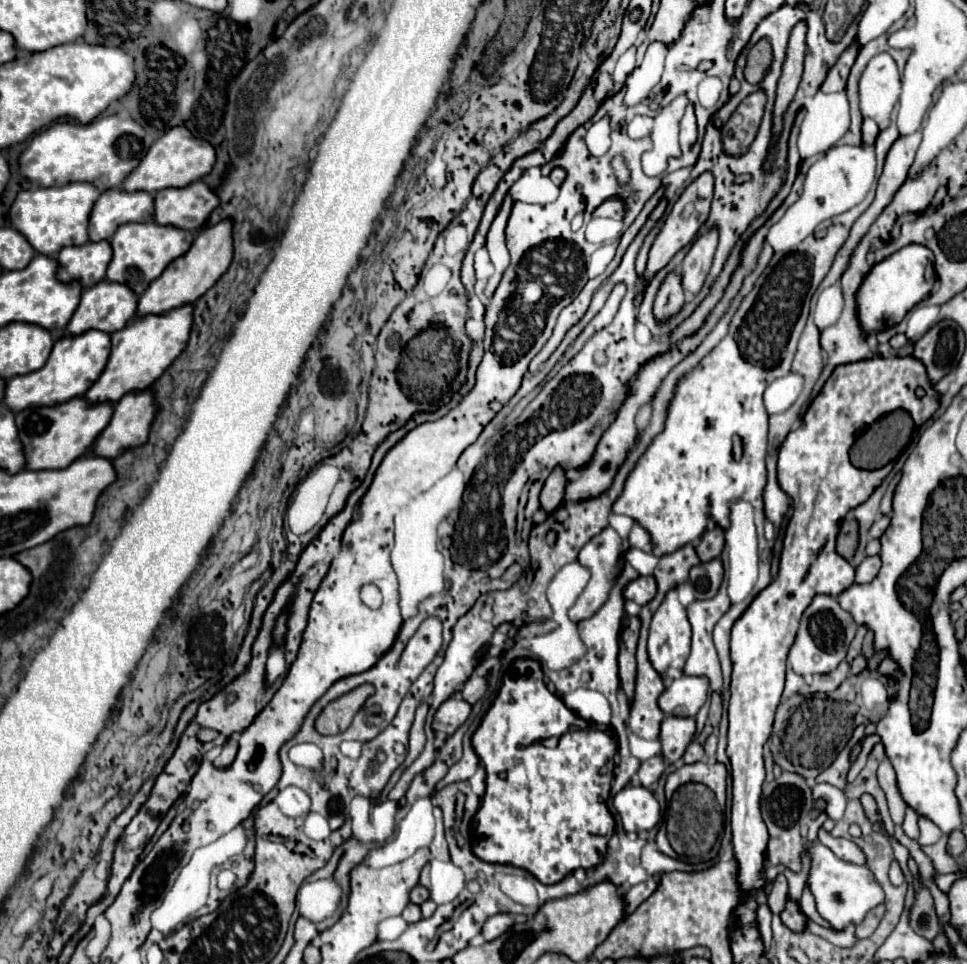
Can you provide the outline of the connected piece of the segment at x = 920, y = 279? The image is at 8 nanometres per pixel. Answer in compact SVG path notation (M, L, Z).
M907 245L895 251L893 255L885 257L883 261L875 263L875 267L871 267L871 271L865 275L855 295L857 319L865 335L875 333L881 325L892 327L900 323L911 307L915 307L919 301L923 301L929 295L935 281L931 263L933 263L933 253L927 247Z

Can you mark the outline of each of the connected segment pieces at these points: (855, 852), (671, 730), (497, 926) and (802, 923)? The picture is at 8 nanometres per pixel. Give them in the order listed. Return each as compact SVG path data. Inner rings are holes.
M823 827L819 829L819 841L823 845L827 845L839 859L843 861L849 861L849 863L859 863L863 865L865 863L865 855L861 853L861 849L855 849L855 843L847 841L847 839L833 839Z
M665 717L663 719L659 741L663 747L661 755L667 765L673 765L683 757L693 735L695 735L695 719L693 717L687 717L687 719Z
M499 913L499 915L491 915L491 919L485 921L483 925L483 937L485 941L493 941L497 939L501 933L505 933L509 927L513 925L513 917L509 913Z
M787 897L787 903L785 903L785 909L781 911L781 921L787 929L795 931L795 933L803 933L807 931L807 915L803 915L803 909L799 907L799 903L791 897Z

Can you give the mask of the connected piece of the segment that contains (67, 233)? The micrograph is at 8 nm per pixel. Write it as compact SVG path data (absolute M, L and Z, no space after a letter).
M69 183L63 187L21 191L9 211L11 227L25 235L25 239L33 245L37 253L53 257L67 245L85 245L89 241L87 221L91 207L99 195L99 189L91 183Z

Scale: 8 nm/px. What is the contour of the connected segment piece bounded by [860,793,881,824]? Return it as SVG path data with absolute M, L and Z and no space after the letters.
M865 793L862 795L860 802L867 818L871 821L871 823L881 824L881 816L879 814L875 799L873 799L871 795Z

